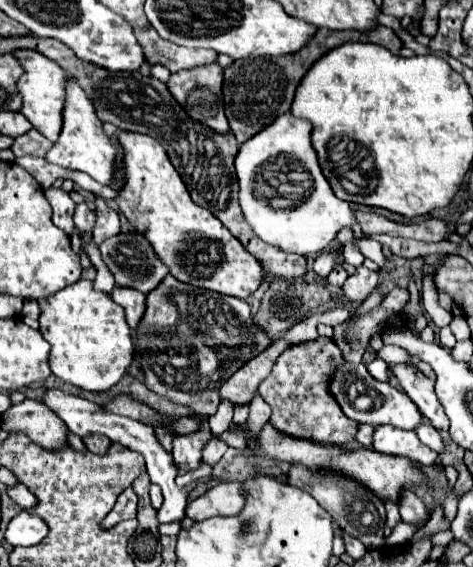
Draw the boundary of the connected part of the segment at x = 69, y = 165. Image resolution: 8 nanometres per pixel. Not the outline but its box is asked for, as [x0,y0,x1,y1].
[46,73,116,185]

